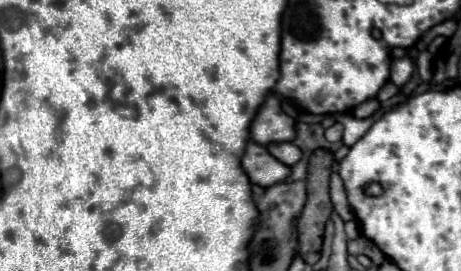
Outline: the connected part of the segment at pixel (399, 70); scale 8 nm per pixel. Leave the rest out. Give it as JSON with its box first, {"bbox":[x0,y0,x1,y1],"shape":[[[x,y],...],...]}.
{"bbox":[390,58,414,86],"shape":[[[396,58],[390,66],[390,82],[396,86],[404,86],[414,72],[414,62],[410,58]]]}

